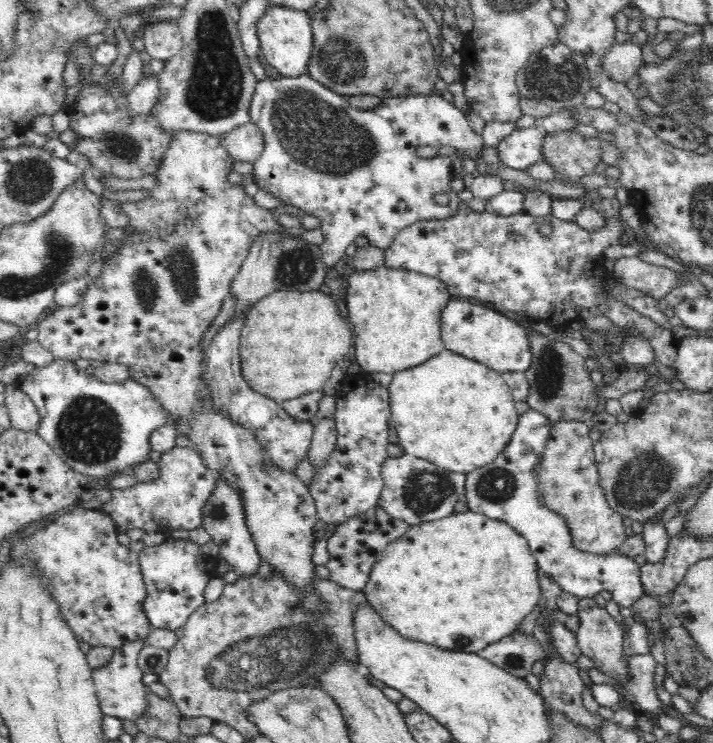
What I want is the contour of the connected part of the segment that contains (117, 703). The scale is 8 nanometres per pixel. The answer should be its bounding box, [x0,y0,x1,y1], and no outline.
[93,639,150,720]

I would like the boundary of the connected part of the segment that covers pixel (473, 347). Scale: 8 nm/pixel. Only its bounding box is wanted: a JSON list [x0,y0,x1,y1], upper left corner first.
[440,298,532,372]

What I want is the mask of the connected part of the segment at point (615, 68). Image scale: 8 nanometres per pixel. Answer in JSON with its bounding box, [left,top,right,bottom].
[603,40,643,83]

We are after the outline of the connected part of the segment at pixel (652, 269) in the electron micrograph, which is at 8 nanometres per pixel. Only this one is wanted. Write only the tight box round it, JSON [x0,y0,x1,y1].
[612,257,679,300]

